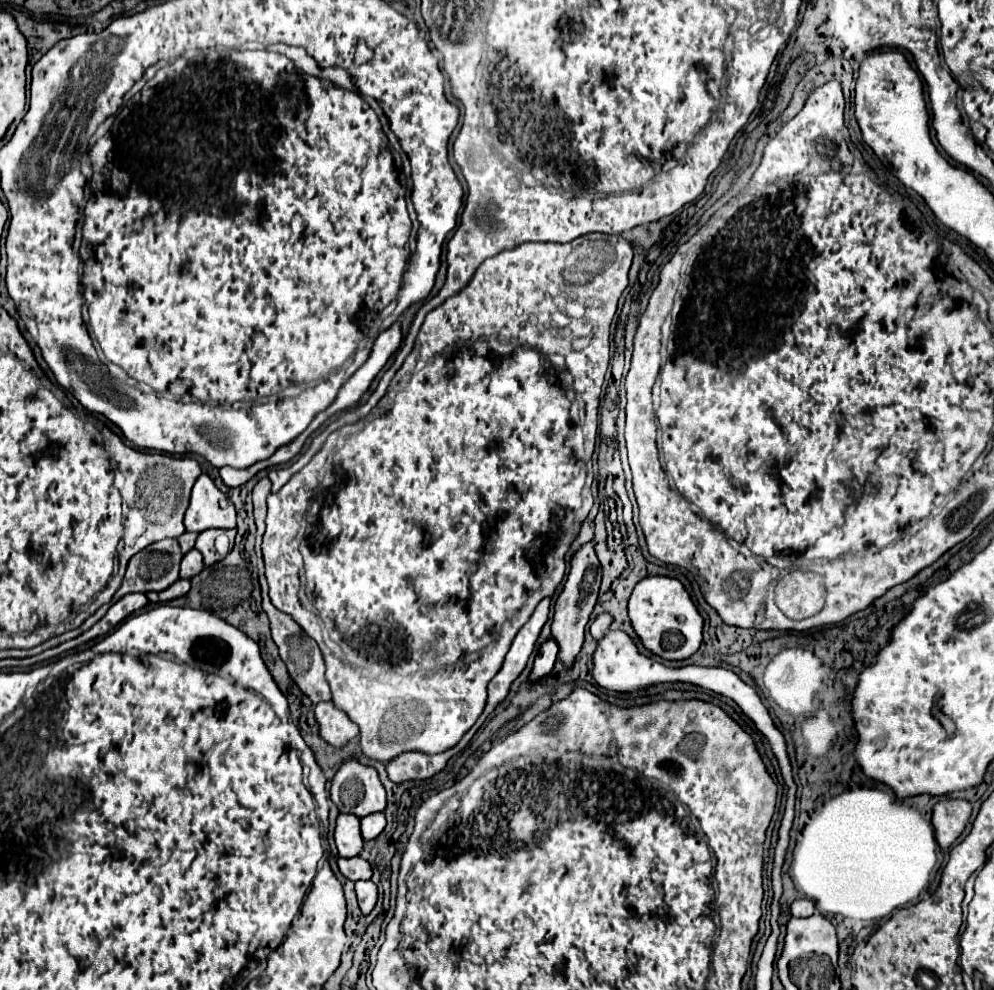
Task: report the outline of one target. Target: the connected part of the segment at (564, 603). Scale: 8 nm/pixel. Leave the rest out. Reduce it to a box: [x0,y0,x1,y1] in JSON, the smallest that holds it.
[551,542,601,670]

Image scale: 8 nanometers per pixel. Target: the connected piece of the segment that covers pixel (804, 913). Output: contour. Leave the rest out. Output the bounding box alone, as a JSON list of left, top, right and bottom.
[791,898,815,918]

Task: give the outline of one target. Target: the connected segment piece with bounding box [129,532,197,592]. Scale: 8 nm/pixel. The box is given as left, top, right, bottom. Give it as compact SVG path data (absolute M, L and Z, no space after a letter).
M185 532L177 538L159 540L129 560L129 564L145 564L145 592L161 592L179 578L179 562L195 546L195 538L197 534Z

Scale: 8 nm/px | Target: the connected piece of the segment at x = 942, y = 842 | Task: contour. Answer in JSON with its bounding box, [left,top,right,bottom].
[933,800,971,850]

